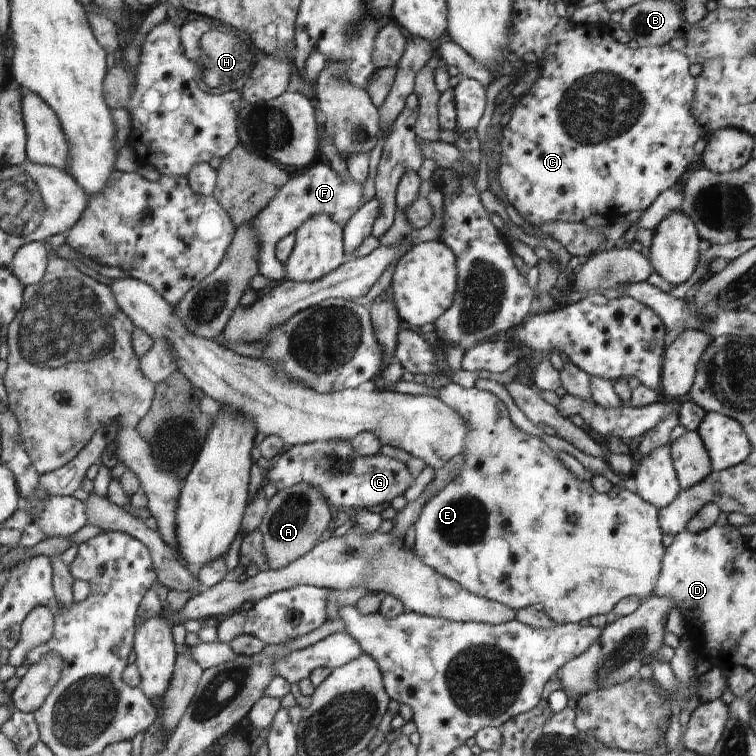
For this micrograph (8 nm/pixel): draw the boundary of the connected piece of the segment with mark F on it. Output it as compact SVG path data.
M325 159L316 160L308 166L306 172L294 174L288 181L288 186L284 186L274 197L266 209L258 214L250 222L256 230L256 239L259 243L259 273L266 278L278 282L285 279L285 265L276 258L276 246L287 234L292 234L303 225L304 221L312 218L314 214L326 214L335 219L340 226L346 226L351 220L352 214L364 205L364 184L350 180L342 180L335 170Z

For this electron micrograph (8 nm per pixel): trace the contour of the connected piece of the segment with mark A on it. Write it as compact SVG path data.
M306 482L278 490L268 500L264 518L258 528L263 536L267 569L276 570L292 565L292 562L315 548L314 544L328 530L332 518L326 501L316 486L308 486Z

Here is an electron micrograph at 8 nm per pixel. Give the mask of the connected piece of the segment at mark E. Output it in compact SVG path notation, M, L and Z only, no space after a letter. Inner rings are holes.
M452 382L438 389L438 398L464 418L464 422L468 426L468 435L467 438L464 438L462 466L460 466L456 478L426 502L418 520L414 523L416 533L413 545L414 552L422 562L435 568L444 575L444 578L459 582L460 586L463 586L464 590L468 590L470 594L500 602L500 604L513 608L517 612L526 607L542 604L543 611L548 615L548 618L554 620L558 625L582 623L582 620L588 620L592 616L606 615L623 598L629 596L640 598L646 594L646 598L648 598L650 594L654 594L656 581L659 580L658 572L662 572L663 556L666 549L662 543L660 526L658 526L659 510L656 510L656 506L652 506L640 498L638 493L632 493L625 488L622 488L615 498L609 498L606 493L596 492L591 480L576 478L576 475L572 474L567 466L564 466L558 453L552 450L550 445L544 443L538 436L526 433L516 427L508 416L504 402L489 391L483 391L476 387L467 389ZM571 516L576 516L576 522L570 521Z

